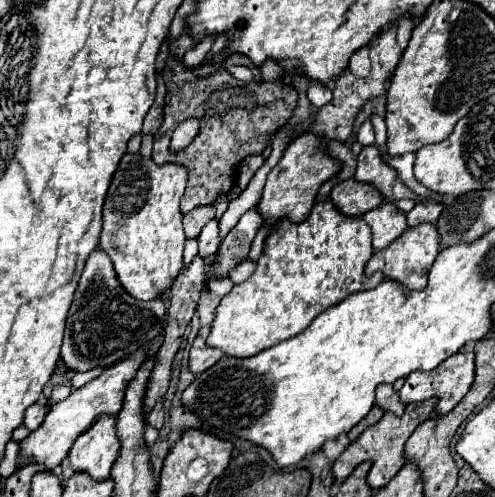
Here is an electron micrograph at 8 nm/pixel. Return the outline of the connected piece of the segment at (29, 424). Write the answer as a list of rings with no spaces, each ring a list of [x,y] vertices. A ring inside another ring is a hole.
[[[32,404],[28,410],[26,410],[26,416],[24,416],[24,426],[32,432],[32,430],[36,430],[40,424],[42,424],[42,420],[44,420],[44,416],[46,416],[46,408],[42,406],[42,404]]]

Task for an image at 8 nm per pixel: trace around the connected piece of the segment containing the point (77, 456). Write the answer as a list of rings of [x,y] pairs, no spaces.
[[[100,418],[88,432],[76,438],[68,454],[74,472],[86,472],[94,480],[106,480],[110,476],[112,462],[120,450],[114,420],[116,418]]]

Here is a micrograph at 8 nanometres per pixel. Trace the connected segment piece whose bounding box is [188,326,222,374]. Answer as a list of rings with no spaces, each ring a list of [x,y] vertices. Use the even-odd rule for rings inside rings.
[[[204,326],[204,328],[198,332],[198,336],[196,336],[196,340],[194,340],[192,348],[190,348],[188,368],[190,368],[192,374],[200,374],[200,372],[208,370],[208,368],[214,366],[214,364],[220,360],[220,356],[222,356],[222,350],[216,350],[216,348],[206,346],[208,332],[210,332],[210,328]]]

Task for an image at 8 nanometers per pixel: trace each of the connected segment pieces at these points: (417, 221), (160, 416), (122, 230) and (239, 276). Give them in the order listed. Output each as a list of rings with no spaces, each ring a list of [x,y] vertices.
[[[416,204],[406,216],[408,216],[408,226],[420,226],[424,222],[436,224],[438,216],[442,212],[442,204]]]
[[[158,400],[158,402],[154,404],[154,408],[148,412],[148,424],[154,426],[156,430],[162,428],[162,424],[164,424],[164,406],[162,406],[160,400]]]
[[[126,152],[108,188],[100,246],[112,258],[124,290],[138,300],[152,300],[166,292],[182,268],[186,236],[182,230],[180,200],[186,188],[186,176],[188,170],[180,164],[168,162],[158,166],[154,160],[142,164],[140,154]]]
[[[252,263],[251,265],[245,265],[245,267],[236,267],[236,270],[232,272],[232,276],[230,276],[230,280],[232,282],[236,282],[236,284],[240,284],[240,282],[244,282],[252,272],[256,270],[256,263]]]

